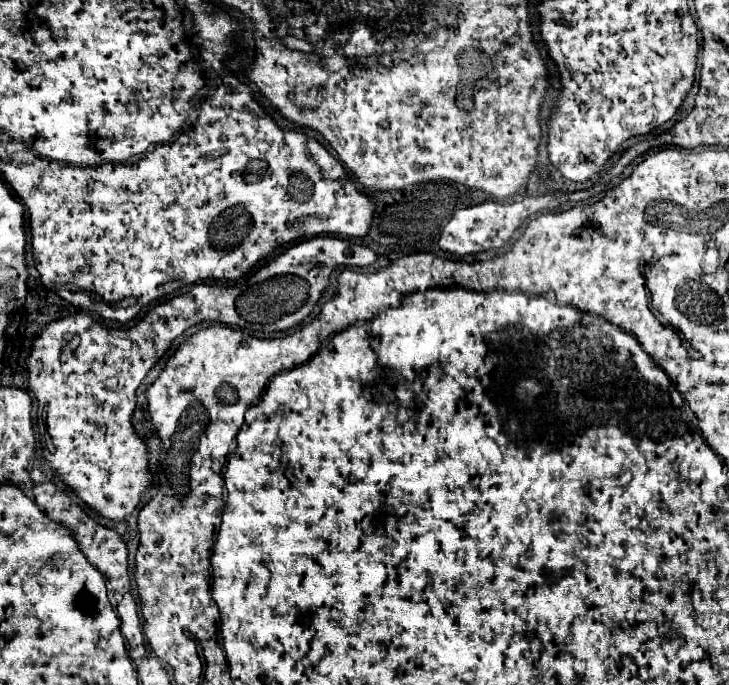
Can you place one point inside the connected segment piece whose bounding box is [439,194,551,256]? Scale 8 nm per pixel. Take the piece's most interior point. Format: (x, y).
(490, 224)

